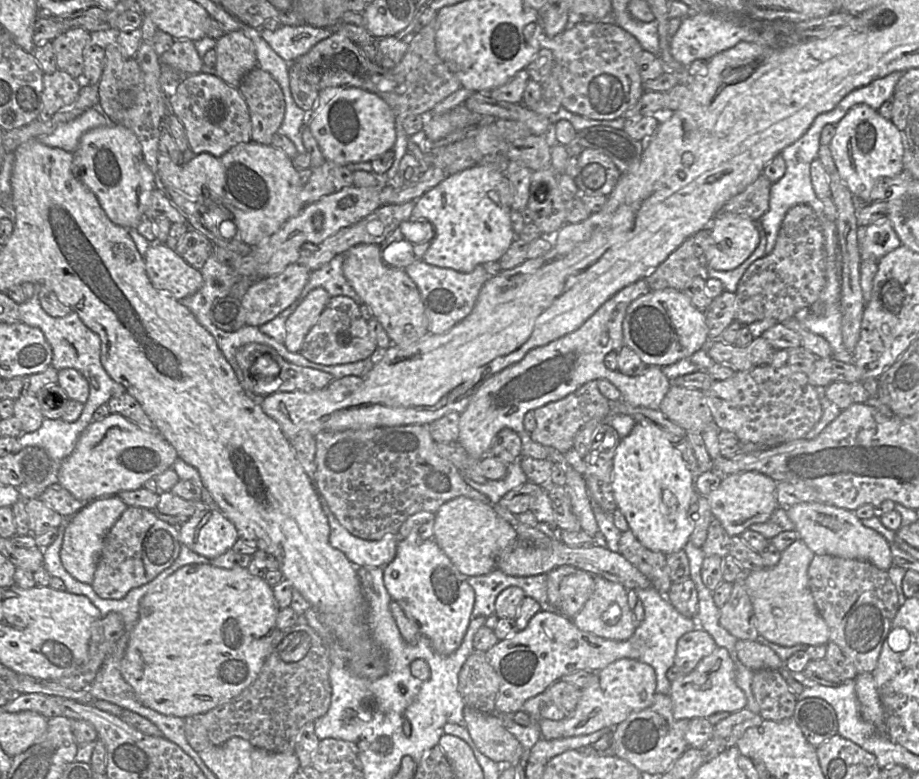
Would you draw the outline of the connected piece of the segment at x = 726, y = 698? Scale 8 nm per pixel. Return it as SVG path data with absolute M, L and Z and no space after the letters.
M718 647L712 654L703 658L688 674L670 683L669 696L672 701L674 719L708 718L718 712L734 713L747 705L744 692L735 680L735 666L728 651Z

